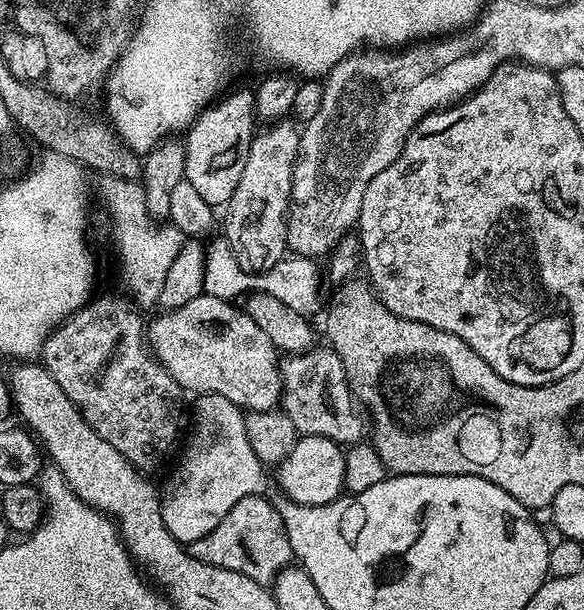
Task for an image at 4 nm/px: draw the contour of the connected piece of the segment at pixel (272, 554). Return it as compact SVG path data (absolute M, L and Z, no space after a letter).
M258 492L244 496L244 500L236 500L232 512L228 512L228 516L208 532L208 536L200 536L200 540L189 543L188 549L196 560L204 564L240 572L248 576L248 580L256 580L256 584L265 587L273 584L278 573L291 565L294 558L277 505L261 498Z

